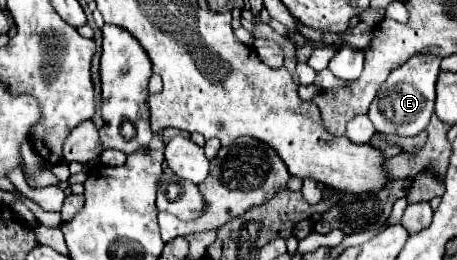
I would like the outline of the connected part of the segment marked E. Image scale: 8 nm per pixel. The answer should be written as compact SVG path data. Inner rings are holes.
M413 55L407 63L403 63L399 69L395 69L389 79L381 85L379 95L373 99L369 107L369 119L375 125L379 133L385 135L403 135L413 137L421 133L431 115L433 115L433 103L435 103L435 83L441 73L441 57L439 55Z

